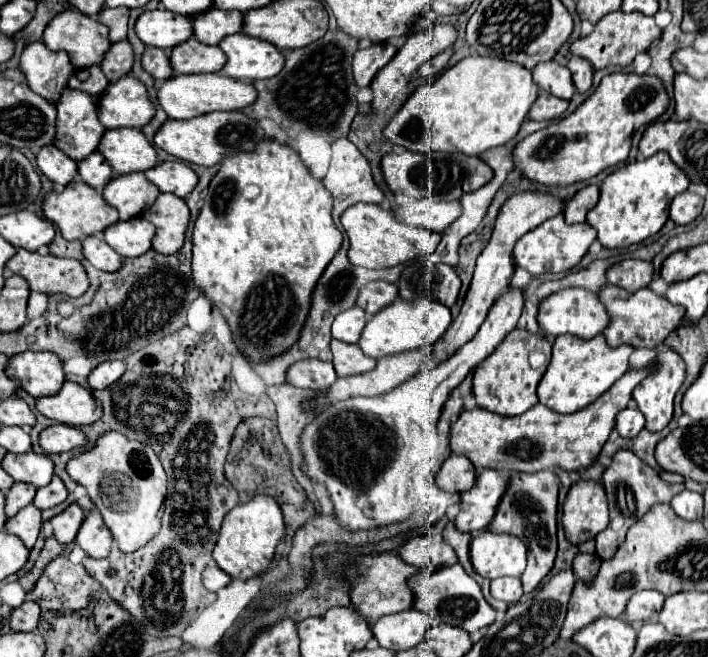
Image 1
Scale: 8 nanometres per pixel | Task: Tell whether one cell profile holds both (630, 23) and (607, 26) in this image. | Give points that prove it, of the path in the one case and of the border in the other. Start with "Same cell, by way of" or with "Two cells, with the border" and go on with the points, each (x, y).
Same cell, by way of (620, 32)

